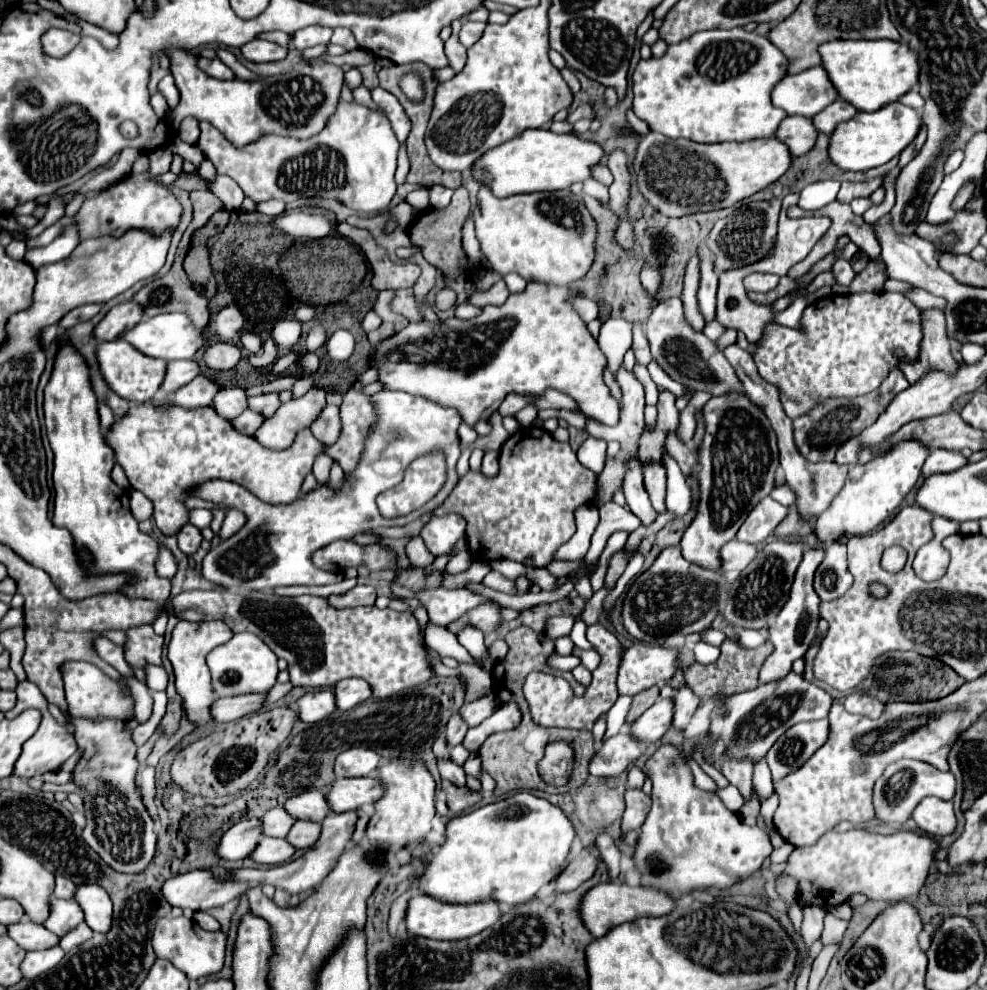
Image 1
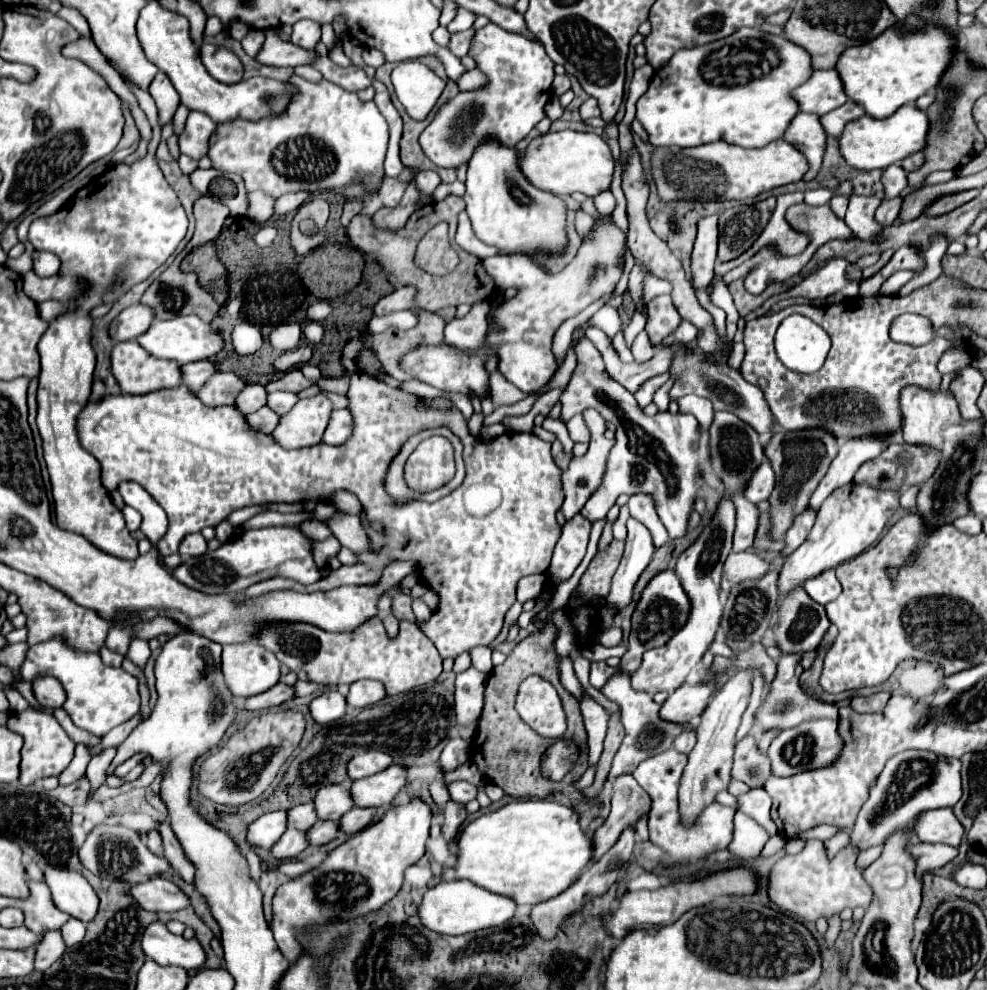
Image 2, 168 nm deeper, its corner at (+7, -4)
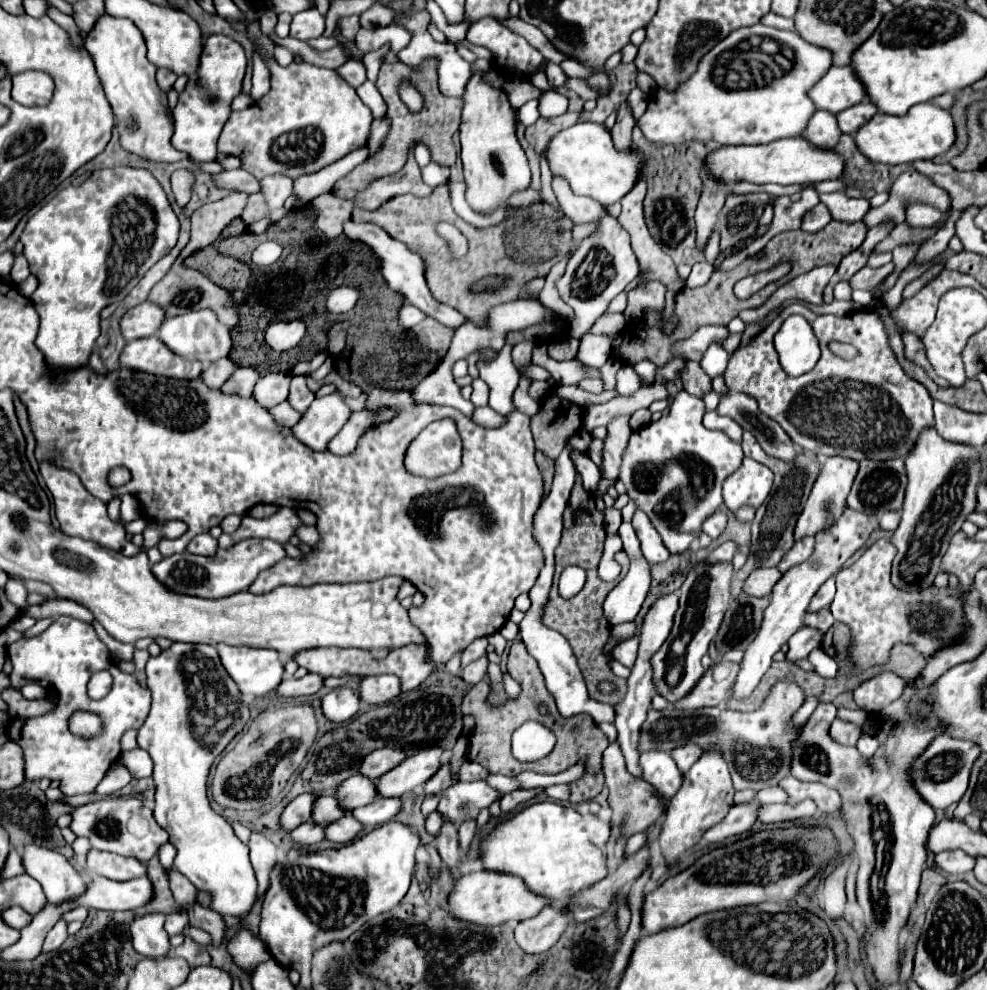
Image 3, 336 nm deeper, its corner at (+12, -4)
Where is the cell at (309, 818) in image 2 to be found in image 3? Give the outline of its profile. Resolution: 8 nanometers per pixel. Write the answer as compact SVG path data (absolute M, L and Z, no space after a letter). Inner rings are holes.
M321 796L321 800L317 800L317 808L313 808L311 820L325 826L325 824L335 822L341 816L347 816L347 814L351 814L351 812L341 808L339 800L335 796Z

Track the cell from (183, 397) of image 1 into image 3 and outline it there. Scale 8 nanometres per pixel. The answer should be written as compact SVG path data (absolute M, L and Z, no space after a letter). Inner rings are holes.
M237 368L237 372L233 372L233 376L225 382L225 386L221 386L221 390L227 394L237 394L237 396L249 398L253 394L253 386L257 384L259 378L261 376L255 368Z

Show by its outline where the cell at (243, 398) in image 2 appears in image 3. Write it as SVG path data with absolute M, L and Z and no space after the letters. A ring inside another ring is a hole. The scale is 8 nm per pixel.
M279 372L267 374L267 376L263 376L257 382L253 398L261 406L273 408L273 406L277 406L277 404L281 404L281 402L287 400L287 396L289 396L289 382L291 382L289 374L279 374Z

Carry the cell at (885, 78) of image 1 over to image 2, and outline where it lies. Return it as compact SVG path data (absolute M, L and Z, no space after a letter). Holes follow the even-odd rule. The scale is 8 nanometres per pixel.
M910 16L910 20L898 22L894 28L882 32L882 36L862 46L846 48L836 62L836 72L852 102L860 104L872 118L886 118L900 106L914 102L934 88L954 50L956 40L950 32L942 28L926 28L916 16Z

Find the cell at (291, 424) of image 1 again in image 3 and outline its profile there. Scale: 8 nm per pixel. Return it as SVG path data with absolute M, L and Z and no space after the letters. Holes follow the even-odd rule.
M341 394L317 398L293 428L293 434L313 450L327 450L329 440L347 424L351 412Z

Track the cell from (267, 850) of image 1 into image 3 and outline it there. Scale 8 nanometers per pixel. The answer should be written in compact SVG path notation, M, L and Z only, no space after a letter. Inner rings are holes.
M305 822L299 828L295 828L291 832L293 840L301 846L309 846L309 844L317 844L325 840L325 826L319 826L315 822Z

